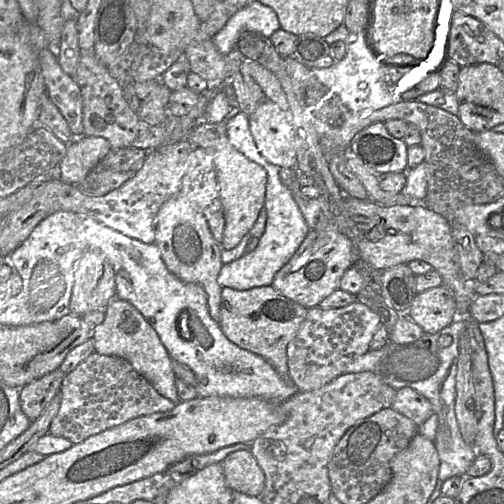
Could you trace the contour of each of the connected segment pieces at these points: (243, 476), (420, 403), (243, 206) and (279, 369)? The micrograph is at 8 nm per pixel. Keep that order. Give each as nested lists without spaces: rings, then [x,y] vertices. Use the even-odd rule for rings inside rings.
[[[239,450],[222,462],[228,487],[249,496],[259,496],[265,486],[265,475],[249,450]]]
[[[409,387],[397,390],[391,408],[411,419],[418,427],[434,414],[430,401]]]
[[[200,123],[186,136],[185,141],[203,148],[212,157],[225,217],[225,228],[220,245],[226,250],[233,249],[250,231],[264,206],[267,172],[261,165],[249,160],[233,147],[227,137],[227,123]]]
[[[271,285],[244,291],[222,287],[219,326],[231,342],[264,358],[282,379],[289,381],[287,346],[307,312],[307,308],[283,296]]]

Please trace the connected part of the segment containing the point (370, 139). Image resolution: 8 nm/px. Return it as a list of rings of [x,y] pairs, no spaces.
[[[374,122],[352,139],[348,150],[374,174],[406,172],[408,146],[391,135],[383,122]]]

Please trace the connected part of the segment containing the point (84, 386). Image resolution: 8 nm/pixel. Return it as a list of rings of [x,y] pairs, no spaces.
[[[96,351],[64,375],[60,396],[60,406],[51,421],[49,433],[64,437],[73,444],[131,419],[171,411],[176,405],[160,395],[127,360]]]

